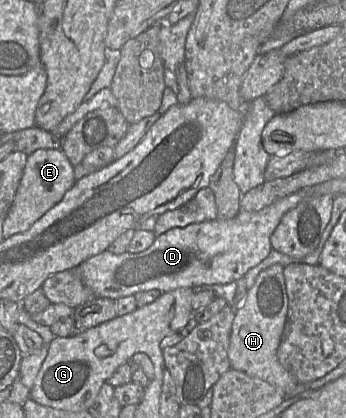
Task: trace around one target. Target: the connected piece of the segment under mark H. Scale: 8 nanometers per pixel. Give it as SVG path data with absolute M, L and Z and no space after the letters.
M274 264L266 268L258 275L253 286L247 290L245 300L235 310L228 347L228 358L231 369L266 381L281 394L288 396L299 382L280 364L277 357L277 349L282 339L288 309L288 297L283 271L284 266L280 264Z

